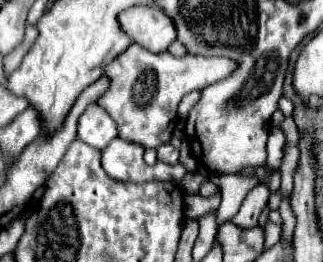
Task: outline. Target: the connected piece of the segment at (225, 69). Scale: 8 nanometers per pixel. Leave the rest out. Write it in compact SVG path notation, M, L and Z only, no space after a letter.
M132 44L128 46L112 64L108 64L106 74L112 84L104 96L100 96L98 104L112 116L118 126L118 138L140 144L144 150L158 148L172 138L172 130L176 126L176 110L182 100L192 90L200 90L208 84L228 78L238 64L224 56L182 56L174 58L168 52L148 52L146 48Z

